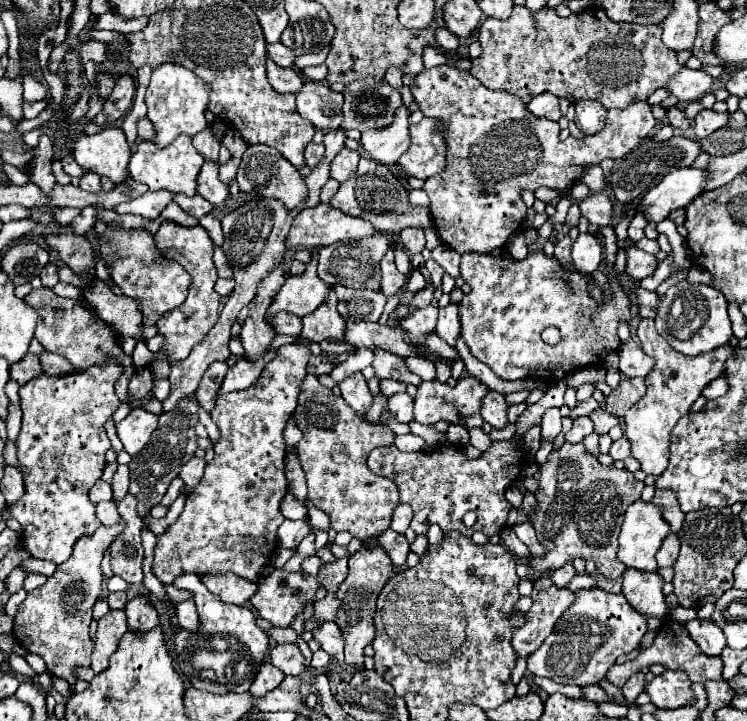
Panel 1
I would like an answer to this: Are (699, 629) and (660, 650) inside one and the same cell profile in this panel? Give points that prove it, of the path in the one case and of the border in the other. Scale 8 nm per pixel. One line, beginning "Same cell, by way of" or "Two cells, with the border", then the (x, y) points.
Two cells, with the border (686, 622), (689, 635), (699, 645), (701, 651), (710, 656), (721, 656)

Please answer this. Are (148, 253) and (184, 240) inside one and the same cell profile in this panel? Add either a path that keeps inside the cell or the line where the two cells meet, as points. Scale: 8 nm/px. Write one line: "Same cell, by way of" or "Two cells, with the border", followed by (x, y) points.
Two cells, with the border (154, 232), (155, 243), (159, 251), (166, 258), (172, 259), (185, 267), (189, 275), (191, 275), (191, 286), (189, 287), (187, 298)

